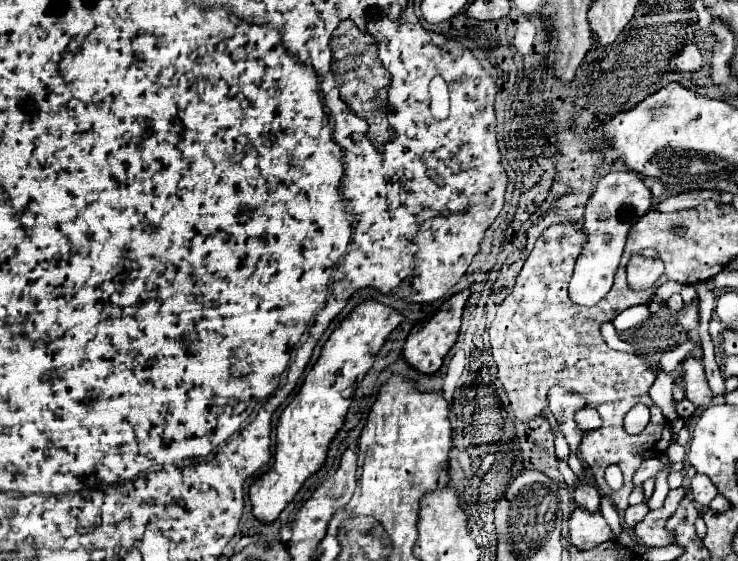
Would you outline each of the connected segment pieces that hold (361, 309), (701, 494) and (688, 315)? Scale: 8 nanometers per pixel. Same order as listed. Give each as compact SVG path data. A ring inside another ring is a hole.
M368 298L360 302L330 334L316 364L306 374L304 384L278 420L276 454L272 468L250 486L252 512L260 522L274 522L286 508L286 504L296 496L304 480L324 464L328 444L342 428L344 416L350 406L352 396L342 396L342 392L360 384L364 374L372 368L374 358L386 342L388 334L402 320L404 316L398 310L374 298Z
M696 474L690 480L690 492L692 492L692 498L702 506L708 506L712 502L712 498L718 494L712 480L708 476L702 476L702 474Z
M692 300L690 304L684 304L682 310L678 312L678 324L690 332L698 328L698 300Z

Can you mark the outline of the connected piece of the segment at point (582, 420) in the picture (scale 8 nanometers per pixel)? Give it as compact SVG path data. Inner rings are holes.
M588 406L582 408L582 410L576 414L576 422L578 422L578 426L580 426L582 432L594 430L594 428L600 428L600 426L602 426L602 420L600 420L598 412L596 412L594 408L588 408Z

